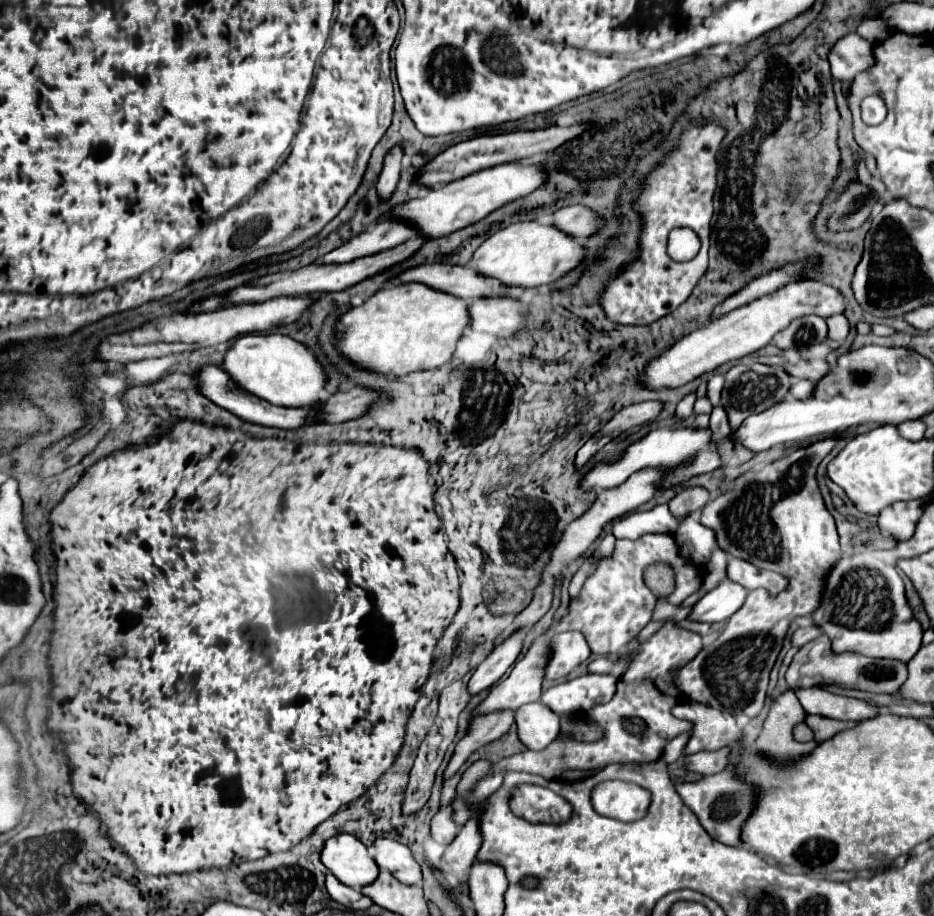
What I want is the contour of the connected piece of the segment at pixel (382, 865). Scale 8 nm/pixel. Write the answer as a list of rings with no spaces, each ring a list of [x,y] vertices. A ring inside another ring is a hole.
[[[393,839],[375,841],[375,861],[380,870],[389,871],[403,885],[421,885],[423,873],[407,845]]]

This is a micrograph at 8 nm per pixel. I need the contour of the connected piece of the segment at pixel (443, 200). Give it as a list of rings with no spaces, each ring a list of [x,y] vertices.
[[[503,163],[503,165],[495,165],[489,169],[481,169],[473,175],[467,175],[463,179],[451,181],[447,183],[443,189],[437,191],[429,191],[427,197],[423,199],[413,199],[405,205],[395,207],[391,213],[387,213],[387,217],[393,219],[405,219],[411,221],[415,227],[419,227],[421,235],[429,237],[429,239],[437,239],[443,235],[449,235],[453,231],[459,231],[463,227],[469,227],[481,219],[485,219],[489,213],[493,213],[495,209],[513,203],[521,197],[531,195],[533,191],[537,191],[537,187],[545,185],[549,173],[545,169],[545,165],[541,163]]]

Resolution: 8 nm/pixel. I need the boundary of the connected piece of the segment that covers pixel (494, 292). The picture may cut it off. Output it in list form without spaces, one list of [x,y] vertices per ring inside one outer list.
[[[419,265],[413,269],[403,271],[399,281],[417,281],[425,283],[433,289],[441,289],[445,293],[457,295],[467,303],[485,299],[485,297],[521,297],[527,289],[525,287],[509,287],[501,285],[501,281],[493,281],[489,277],[481,277],[473,267],[459,267],[459,265]]]

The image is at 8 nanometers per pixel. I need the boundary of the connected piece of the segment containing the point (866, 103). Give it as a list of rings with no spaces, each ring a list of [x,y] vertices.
[[[869,95],[861,101],[861,117],[867,125],[877,125],[887,117],[887,109],[885,109],[885,101],[881,101],[881,97],[877,95]]]

